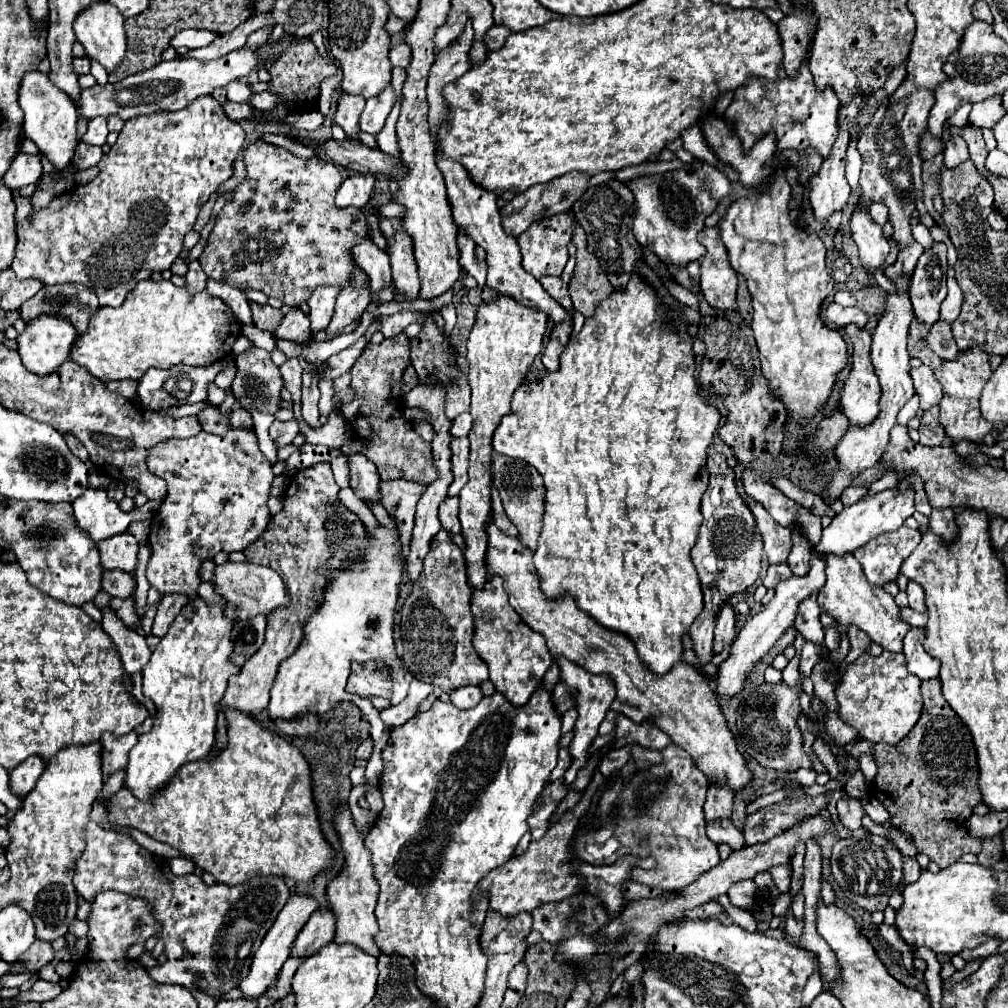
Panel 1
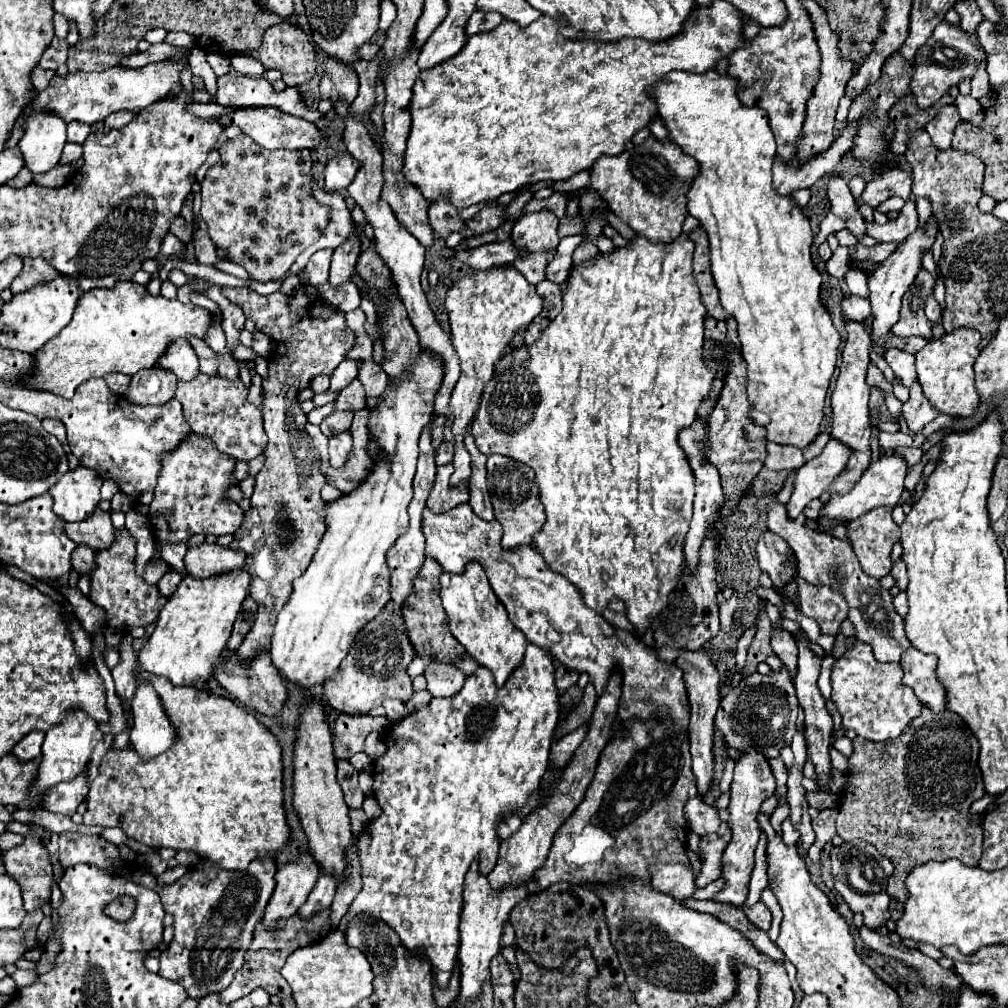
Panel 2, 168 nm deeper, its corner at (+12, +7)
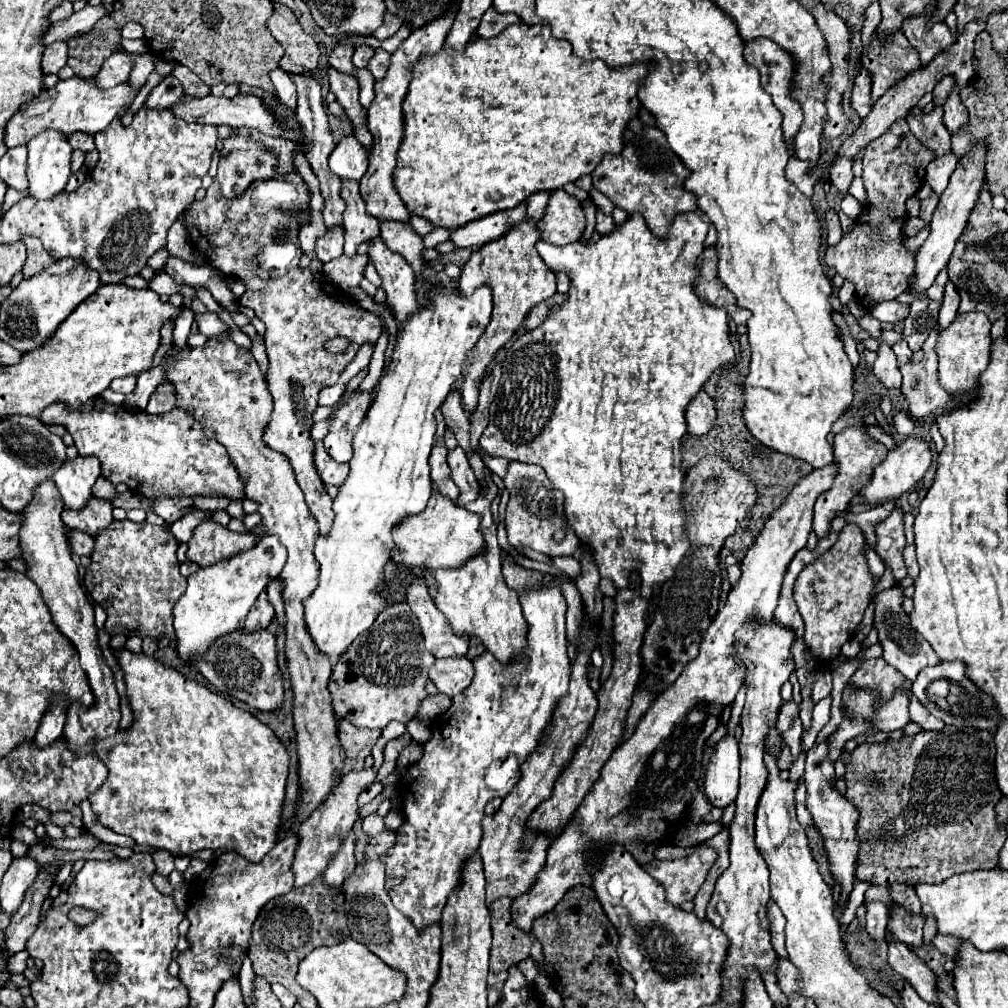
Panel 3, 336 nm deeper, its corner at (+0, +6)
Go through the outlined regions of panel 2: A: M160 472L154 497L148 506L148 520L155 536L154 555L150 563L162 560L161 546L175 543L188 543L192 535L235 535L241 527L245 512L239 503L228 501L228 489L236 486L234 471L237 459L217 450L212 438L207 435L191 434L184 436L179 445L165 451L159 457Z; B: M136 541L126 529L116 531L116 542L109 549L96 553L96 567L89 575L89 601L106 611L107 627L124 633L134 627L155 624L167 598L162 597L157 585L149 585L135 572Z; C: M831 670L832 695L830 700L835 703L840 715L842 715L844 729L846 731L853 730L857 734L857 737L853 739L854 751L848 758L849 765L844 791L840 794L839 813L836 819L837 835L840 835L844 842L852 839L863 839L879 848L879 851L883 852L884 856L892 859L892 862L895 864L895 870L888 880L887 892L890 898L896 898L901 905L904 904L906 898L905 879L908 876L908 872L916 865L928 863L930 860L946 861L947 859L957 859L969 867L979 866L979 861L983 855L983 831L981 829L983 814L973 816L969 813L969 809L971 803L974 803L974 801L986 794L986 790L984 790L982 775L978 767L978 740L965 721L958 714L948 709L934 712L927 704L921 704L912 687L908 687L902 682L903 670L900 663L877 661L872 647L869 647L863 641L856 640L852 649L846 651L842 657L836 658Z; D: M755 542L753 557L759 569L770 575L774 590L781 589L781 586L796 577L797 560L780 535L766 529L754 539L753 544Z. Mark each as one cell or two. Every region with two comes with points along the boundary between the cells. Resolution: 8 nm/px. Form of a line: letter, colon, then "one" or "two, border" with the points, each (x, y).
A: one
B: one
C: two, border (922, 704), (920, 711), (901, 733), (894, 738), (874, 741), (863, 736), (857, 736)
D: one

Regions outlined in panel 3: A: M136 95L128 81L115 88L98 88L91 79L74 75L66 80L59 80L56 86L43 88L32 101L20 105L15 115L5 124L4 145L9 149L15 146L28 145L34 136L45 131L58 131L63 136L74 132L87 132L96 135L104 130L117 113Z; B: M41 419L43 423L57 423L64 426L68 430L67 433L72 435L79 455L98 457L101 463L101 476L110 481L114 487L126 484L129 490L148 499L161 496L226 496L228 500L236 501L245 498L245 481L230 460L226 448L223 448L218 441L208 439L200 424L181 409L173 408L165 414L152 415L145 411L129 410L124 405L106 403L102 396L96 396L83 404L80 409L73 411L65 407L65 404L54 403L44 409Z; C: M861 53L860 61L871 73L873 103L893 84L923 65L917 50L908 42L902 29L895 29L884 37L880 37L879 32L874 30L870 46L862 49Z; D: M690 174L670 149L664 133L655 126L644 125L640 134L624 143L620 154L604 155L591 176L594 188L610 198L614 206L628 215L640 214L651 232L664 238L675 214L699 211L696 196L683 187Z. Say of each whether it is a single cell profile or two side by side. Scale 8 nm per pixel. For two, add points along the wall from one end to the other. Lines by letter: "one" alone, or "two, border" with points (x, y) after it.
A: one
B: one
C: one
D: one

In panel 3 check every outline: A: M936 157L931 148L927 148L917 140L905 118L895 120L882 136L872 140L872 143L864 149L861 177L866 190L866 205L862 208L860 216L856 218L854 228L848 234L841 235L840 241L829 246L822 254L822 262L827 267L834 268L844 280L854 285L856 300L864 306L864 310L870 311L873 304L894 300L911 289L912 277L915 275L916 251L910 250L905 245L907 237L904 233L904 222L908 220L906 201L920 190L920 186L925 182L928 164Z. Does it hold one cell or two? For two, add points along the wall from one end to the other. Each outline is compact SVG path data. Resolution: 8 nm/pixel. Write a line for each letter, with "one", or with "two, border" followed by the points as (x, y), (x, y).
A: one

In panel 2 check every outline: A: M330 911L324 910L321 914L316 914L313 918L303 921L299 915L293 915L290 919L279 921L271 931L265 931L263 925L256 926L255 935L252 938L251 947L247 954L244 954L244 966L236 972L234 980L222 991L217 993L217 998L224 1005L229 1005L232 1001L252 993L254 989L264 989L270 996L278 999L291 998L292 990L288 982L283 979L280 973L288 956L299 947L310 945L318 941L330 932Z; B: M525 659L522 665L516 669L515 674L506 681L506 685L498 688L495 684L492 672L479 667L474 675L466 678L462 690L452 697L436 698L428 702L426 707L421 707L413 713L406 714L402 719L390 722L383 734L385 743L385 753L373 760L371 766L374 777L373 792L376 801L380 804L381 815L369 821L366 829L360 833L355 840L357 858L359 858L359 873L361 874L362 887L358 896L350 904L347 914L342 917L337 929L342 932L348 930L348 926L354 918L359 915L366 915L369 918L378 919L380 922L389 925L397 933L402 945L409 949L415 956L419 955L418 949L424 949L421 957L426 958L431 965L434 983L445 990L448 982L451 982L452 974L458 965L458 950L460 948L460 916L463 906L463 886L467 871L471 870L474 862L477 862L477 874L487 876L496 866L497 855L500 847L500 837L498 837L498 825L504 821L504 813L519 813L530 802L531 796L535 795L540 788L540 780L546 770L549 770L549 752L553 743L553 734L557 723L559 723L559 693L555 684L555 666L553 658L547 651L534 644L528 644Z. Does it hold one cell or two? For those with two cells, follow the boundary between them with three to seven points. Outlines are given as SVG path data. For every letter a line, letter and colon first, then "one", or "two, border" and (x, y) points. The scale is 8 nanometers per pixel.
A: one
B: one

